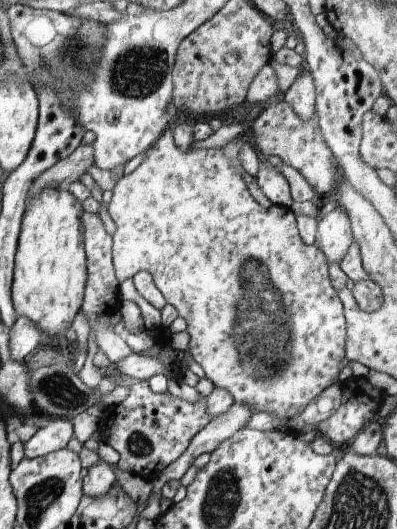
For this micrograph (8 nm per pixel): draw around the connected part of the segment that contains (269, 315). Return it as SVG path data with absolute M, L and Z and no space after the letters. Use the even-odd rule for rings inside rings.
M179 114L173 117L163 134L152 144L147 155L135 170L117 180L113 189L113 197L108 207L109 216L117 226L115 235L112 236L112 261L115 267L117 280L122 283L132 278L134 273L147 271L151 273L156 287L161 291L167 303L174 306L179 316L186 319L186 332L189 333L189 350L195 362L198 362L206 377L215 387L227 389L235 400L235 403L248 404L256 412L269 412L288 420L299 411L302 411L318 394L321 394L331 383L338 380L341 371L340 362L346 354L346 331L343 304L333 289L329 279L328 258L325 253L314 245L306 245L299 236L296 223L296 214L290 207L273 205L264 208L249 193L247 184L243 179L245 169L239 161L239 150L245 141L244 135L239 135L227 142L222 147L214 149L191 149L189 152L181 152L175 146L172 128L177 122L187 122L187 114Z

